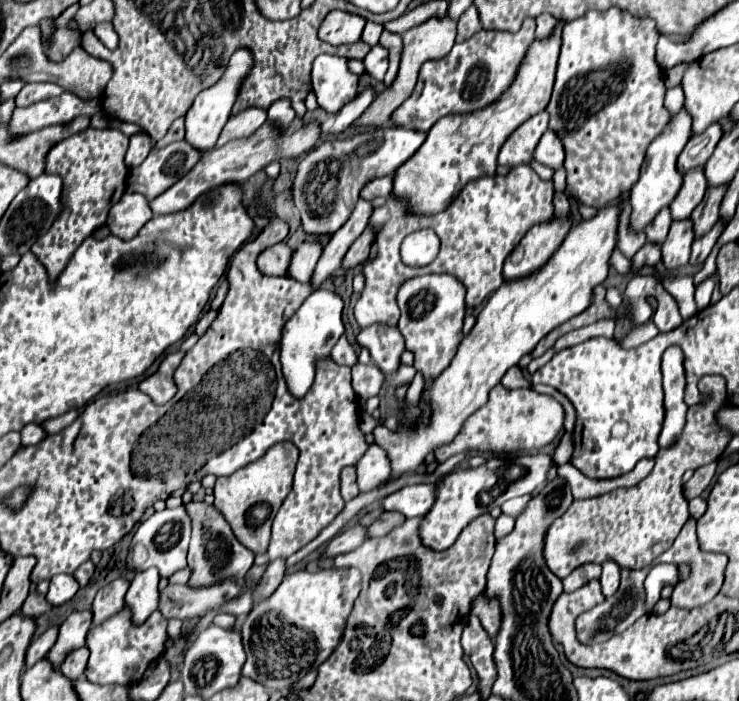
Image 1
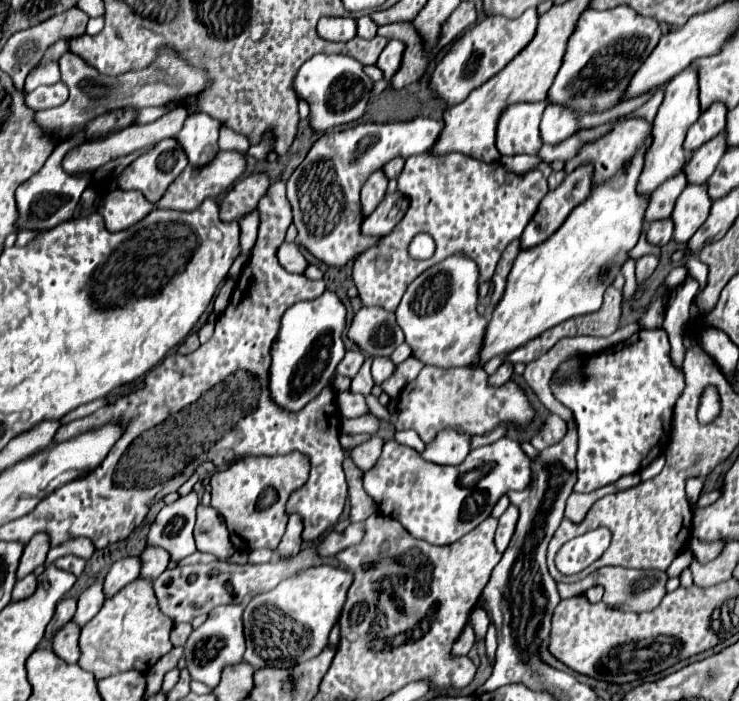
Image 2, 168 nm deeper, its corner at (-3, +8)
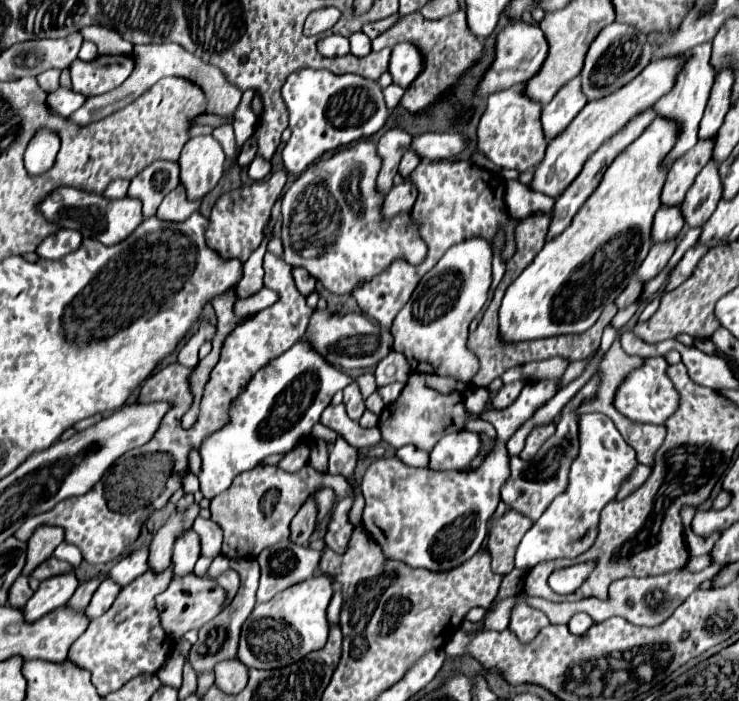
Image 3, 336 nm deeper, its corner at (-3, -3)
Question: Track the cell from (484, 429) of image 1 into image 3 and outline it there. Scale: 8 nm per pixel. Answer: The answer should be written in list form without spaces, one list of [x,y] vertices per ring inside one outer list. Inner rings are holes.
[[[413,373],[405,383],[399,399],[387,405],[379,415],[377,427],[381,429],[381,439],[393,449],[399,449],[403,445],[417,445],[419,449],[431,451],[433,445],[445,435],[447,427],[451,427],[453,431],[461,431],[465,419],[477,419],[477,415],[469,415],[465,411],[463,397],[459,393],[441,395],[425,385],[425,375]]]

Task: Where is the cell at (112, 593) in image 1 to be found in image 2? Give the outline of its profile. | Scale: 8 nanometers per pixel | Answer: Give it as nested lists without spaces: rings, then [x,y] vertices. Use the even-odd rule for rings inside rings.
[[[123,558],[123,560],[115,562],[111,566],[109,574],[105,576],[105,584],[103,584],[105,598],[113,598],[121,588],[125,588],[133,580],[137,580],[139,578],[139,568],[141,568],[139,558]]]

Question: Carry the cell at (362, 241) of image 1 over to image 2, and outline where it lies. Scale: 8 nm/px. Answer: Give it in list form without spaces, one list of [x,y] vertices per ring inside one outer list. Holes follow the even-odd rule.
[[[399,192],[387,194],[383,202],[377,206],[377,210],[363,220],[361,234],[379,236],[379,238],[385,236],[405,216],[407,208],[409,208],[409,200],[405,196],[401,196]]]

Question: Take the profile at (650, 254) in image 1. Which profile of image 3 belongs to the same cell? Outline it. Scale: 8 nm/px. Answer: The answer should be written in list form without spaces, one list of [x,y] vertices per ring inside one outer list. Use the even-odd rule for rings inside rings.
[[[679,205],[661,207],[653,221],[653,241],[673,239],[673,235],[677,235],[683,225],[685,225],[685,221],[683,221]]]

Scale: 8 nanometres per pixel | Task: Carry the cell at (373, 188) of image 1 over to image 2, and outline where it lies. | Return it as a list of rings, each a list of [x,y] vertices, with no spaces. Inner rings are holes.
[[[393,158],[391,162],[387,162],[387,164],[383,166],[383,174],[387,176],[387,180],[397,178],[397,176],[401,174],[401,170],[403,170],[403,164],[405,164],[403,158]]]

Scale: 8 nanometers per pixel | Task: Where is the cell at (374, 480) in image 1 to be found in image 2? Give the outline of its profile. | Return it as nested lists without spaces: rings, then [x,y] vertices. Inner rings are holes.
[[[501,438],[489,446],[471,450],[457,466],[427,462],[413,448],[389,440],[377,464],[363,474],[365,492],[377,502],[381,514],[401,520],[411,536],[435,546],[457,542],[491,514],[501,496],[509,490],[525,490],[529,484],[531,458],[511,438]],[[469,472],[475,472],[473,482],[465,482]]]

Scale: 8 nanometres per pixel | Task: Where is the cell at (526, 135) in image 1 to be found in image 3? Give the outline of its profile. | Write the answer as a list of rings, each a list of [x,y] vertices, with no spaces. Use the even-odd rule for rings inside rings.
[[[513,85],[509,89],[495,91],[489,95],[489,105],[479,121],[477,129],[477,151],[483,153],[491,163],[495,163],[501,169],[515,169],[515,171],[527,171],[533,169],[541,155],[545,153],[545,135],[541,129],[541,111],[543,105],[529,99],[523,93],[525,85]]]

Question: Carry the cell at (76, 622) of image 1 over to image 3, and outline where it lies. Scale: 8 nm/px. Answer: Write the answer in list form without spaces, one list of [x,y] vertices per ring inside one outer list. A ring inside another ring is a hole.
[[[107,577],[107,579],[99,585],[99,589],[95,591],[95,595],[93,595],[89,607],[85,609],[85,613],[87,613],[91,619],[101,617],[101,615],[113,605],[113,601],[115,601],[115,597],[119,595],[119,591],[121,591],[121,587],[119,587],[111,577]]]

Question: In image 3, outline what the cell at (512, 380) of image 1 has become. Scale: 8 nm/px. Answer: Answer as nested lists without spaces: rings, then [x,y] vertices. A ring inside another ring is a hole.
[[[471,237],[463,243],[453,245],[437,261],[437,265],[421,277],[411,299],[397,313],[397,317],[391,325],[391,335],[395,339],[393,351],[405,355],[413,373],[447,375],[447,377],[455,377],[457,381],[469,385],[469,379],[477,371],[477,357],[465,347],[467,335],[469,335],[469,323],[485,305],[487,295],[489,295],[489,287],[491,287],[491,245],[489,245],[489,241],[483,237]]]

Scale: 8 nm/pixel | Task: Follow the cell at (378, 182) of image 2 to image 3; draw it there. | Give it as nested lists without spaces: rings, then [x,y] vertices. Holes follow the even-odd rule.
[[[391,129],[385,131],[377,143],[377,155],[383,161],[381,173],[379,173],[379,189],[383,193],[389,193],[389,187],[393,187],[393,177],[397,175],[397,167],[399,161],[403,157],[403,153],[409,149],[411,145],[411,135],[403,129]]]

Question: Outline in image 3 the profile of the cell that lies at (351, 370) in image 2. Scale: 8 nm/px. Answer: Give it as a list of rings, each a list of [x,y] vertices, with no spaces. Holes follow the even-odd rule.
[[[355,383],[343,389],[343,403],[345,403],[345,407],[347,407],[347,415],[349,415],[353,421],[359,421],[361,415],[365,413],[365,403],[363,403],[363,397],[361,397],[359,387],[357,387]]]

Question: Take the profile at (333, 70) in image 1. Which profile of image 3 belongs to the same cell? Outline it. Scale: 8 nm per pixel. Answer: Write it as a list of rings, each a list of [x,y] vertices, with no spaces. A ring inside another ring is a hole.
[[[301,69],[283,85],[283,99],[289,107],[291,139],[281,151],[283,165],[289,173],[301,175],[323,153],[375,135],[389,119],[379,83],[359,75],[333,75],[329,71]]]

